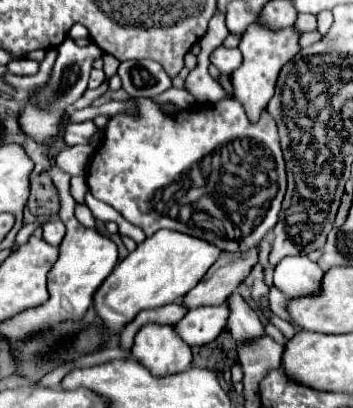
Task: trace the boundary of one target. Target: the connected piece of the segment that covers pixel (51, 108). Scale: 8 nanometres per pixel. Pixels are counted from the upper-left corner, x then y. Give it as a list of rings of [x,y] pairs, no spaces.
[[[67,38],[59,46],[59,56],[57,56],[57,60],[53,64],[51,80],[47,80],[47,88],[39,88],[39,92],[35,92],[35,96],[29,96],[25,108],[17,116],[19,126],[23,128],[23,132],[27,136],[31,136],[37,144],[51,146],[57,140],[69,106],[75,100],[79,100],[83,96],[83,92],[87,90],[89,72],[91,72],[91,64],[93,64],[95,58],[101,58],[101,50],[95,44],[77,46],[71,38]]]

